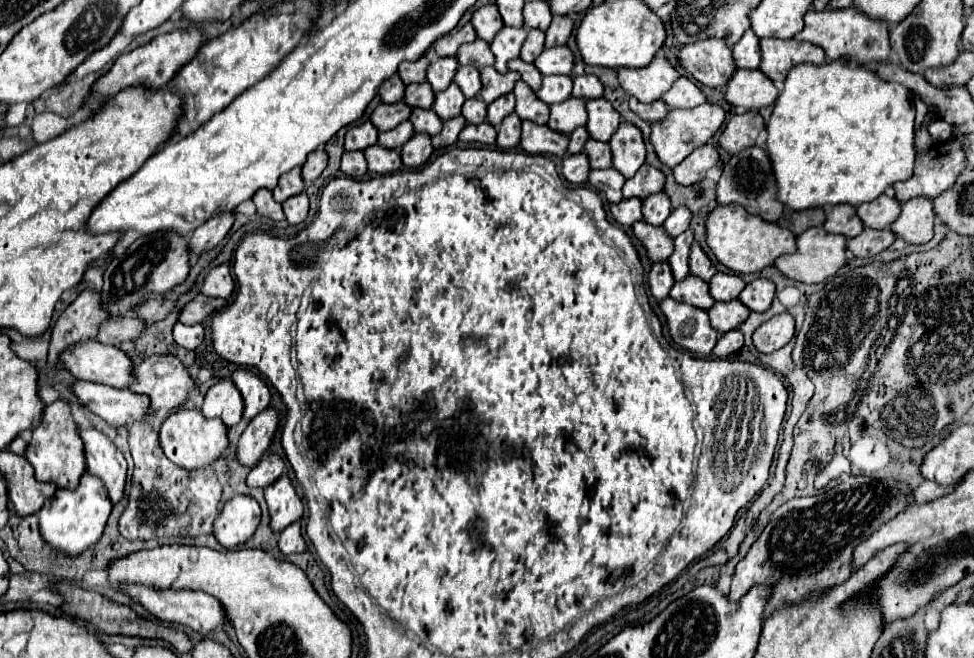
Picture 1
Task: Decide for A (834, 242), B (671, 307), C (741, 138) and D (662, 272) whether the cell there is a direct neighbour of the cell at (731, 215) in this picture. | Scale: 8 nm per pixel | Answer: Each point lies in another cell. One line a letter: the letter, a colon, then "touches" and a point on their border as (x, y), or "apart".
A: touches (787, 253)
B: apart
C: apart
D: apart

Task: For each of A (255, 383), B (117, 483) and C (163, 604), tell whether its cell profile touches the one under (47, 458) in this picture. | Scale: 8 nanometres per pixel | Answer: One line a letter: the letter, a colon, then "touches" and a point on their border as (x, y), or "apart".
A: apart
B: touches (83, 449)
C: apart

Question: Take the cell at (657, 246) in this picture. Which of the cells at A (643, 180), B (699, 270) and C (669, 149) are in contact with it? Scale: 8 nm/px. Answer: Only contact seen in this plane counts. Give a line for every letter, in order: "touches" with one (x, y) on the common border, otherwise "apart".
A: apart
B: apart
C: apart

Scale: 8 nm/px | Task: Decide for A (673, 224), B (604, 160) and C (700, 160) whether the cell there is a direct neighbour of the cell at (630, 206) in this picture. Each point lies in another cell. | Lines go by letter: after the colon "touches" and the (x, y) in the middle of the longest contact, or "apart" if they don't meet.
A: apart
B: apart
C: apart

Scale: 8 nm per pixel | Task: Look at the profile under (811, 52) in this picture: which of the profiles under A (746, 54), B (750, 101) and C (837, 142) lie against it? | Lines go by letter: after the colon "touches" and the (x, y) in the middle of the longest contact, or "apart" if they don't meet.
A: touches (760, 53)
B: touches (768, 79)
C: touches (796, 65)

